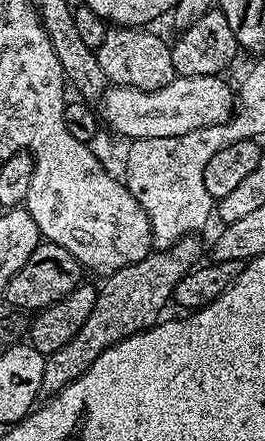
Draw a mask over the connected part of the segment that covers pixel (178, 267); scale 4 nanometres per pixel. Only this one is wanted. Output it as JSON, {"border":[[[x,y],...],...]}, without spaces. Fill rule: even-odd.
{"border":[[[188,234],[182,240],[178,240],[168,250],[153,249],[142,260],[130,264],[121,270],[115,270],[112,274],[99,283],[94,308],[86,319],[86,324],[78,328],[78,336],[66,344],[66,348],[58,348],[58,352],[47,355],[44,360],[42,372],[41,395],[51,396],[58,393],[66,384],[78,380],[94,360],[106,348],[118,344],[123,338],[129,338],[139,334],[142,330],[148,330],[161,321],[164,305],[172,302],[172,293],[182,280],[187,270],[192,269],[205,257],[206,246],[199,242],[196,234]]]}

